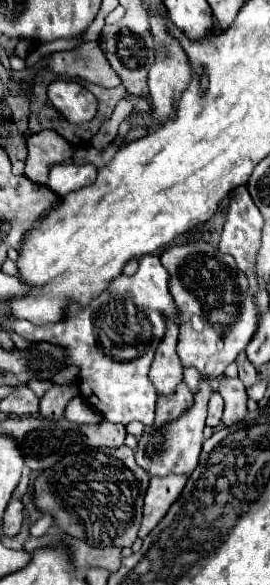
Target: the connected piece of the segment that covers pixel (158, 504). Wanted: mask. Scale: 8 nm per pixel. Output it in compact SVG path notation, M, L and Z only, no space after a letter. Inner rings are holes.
M169 474L169 476L153 476L145 494L145 512L143 512L143 526L139 536L145 538L169 512L173 502L181 496L189 474Z

